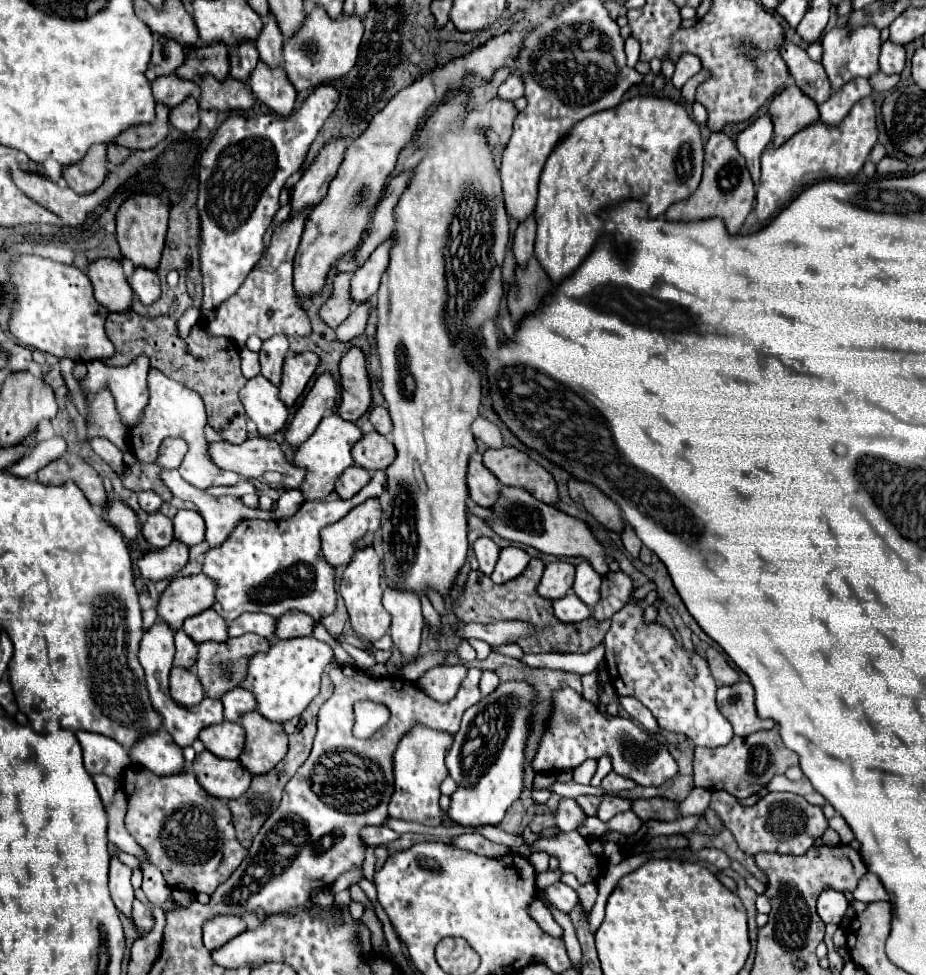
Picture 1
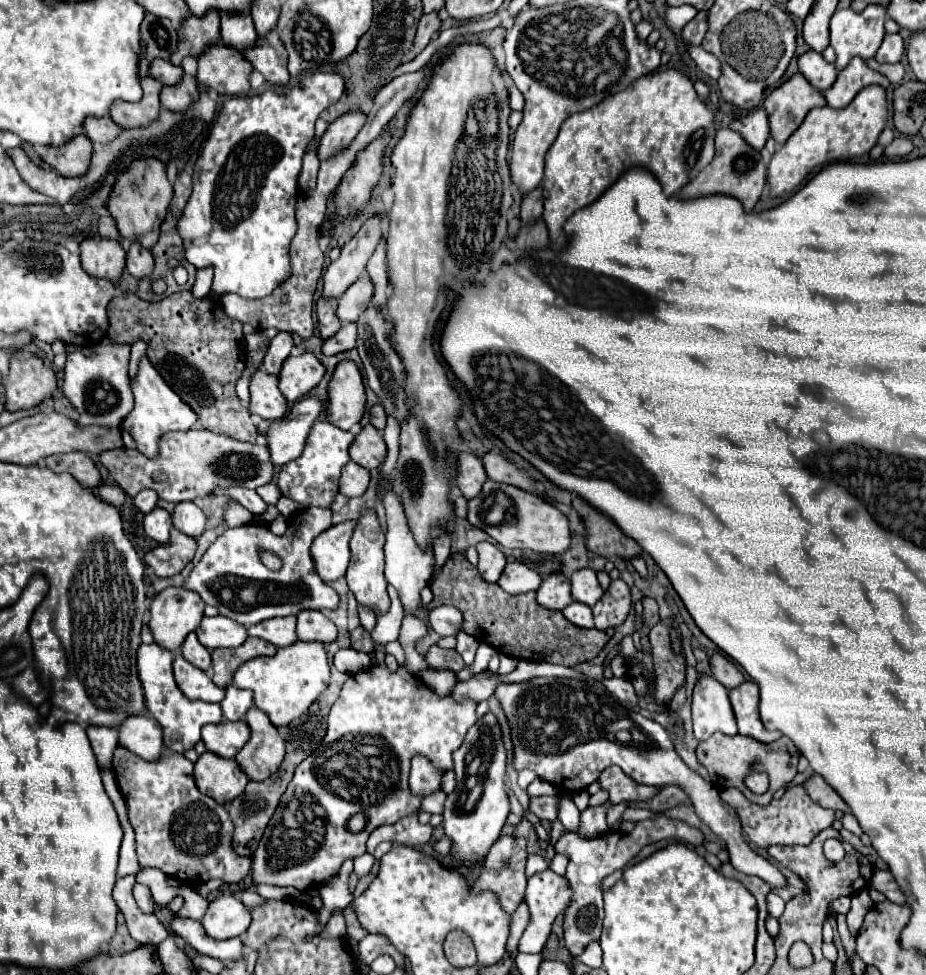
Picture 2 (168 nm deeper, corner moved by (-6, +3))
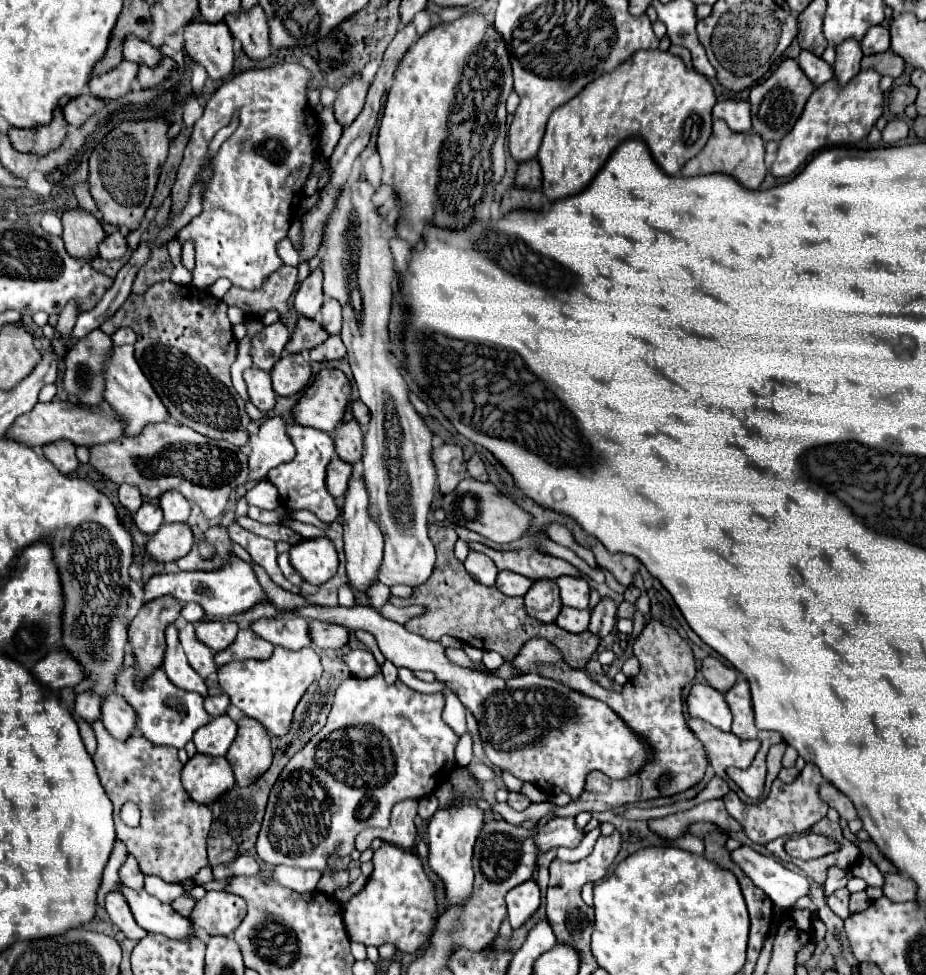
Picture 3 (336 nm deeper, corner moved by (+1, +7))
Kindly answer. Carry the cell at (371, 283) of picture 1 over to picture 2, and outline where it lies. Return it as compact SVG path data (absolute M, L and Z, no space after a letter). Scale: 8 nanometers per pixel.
M368 276L358 278L340 298L338 298L338 310L336 316L342 322L356 322L362 314L362 308L370 302L370 296L374 294L374 284Z

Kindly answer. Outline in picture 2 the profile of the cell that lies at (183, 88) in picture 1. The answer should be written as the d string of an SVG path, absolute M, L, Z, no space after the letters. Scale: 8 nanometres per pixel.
M156 58L150 62L150 76L154 76L156 80L160 80L162 84L176 84L178 78L182 78L182 68L170 64L168 60Z

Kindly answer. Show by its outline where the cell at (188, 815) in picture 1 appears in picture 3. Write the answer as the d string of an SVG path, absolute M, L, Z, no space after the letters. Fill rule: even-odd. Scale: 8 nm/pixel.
M101 720L93 722L93 732L97 738L93 762L101 784L113 802L117 838L127 844L129 854L137 858L137 864L145 874L155 874L165 882L193 878L207 866L207 836L213 816L209 806L187 796L187 790L181 784L183 764L177 758L177 748L151 744L143 736L119 742L105 730ZM127 800L141 808L141 824L137 828L125 826L119 818L119 810Z

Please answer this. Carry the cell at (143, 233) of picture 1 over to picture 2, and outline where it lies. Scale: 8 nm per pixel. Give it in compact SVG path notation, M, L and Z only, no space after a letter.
M136 158L124 172L118 174L110 192L108 210L116 220L122 238L134 240L144 248L152 248L160 236L160 224L162 218L166 216L170 198L172 198L172 184L168 182L166 166L156 158Z

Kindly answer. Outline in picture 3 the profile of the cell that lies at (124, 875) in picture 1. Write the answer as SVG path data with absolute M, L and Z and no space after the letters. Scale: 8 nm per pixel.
M109 892L105 898L105 910L109 914L109 918L119 926L119 930L129 938L129 940L141 940L147 936L147 930L139 928L139 924L135 924L135 918L131 916L131 908L127 904L127 900L123 900L121 892Z

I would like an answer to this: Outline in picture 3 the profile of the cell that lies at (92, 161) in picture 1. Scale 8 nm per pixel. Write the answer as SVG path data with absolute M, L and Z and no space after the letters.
M55 110L53 122L47 126L29 128L29 130L21 130L21 128L9 130L9 138L15 150L35 152L37 156L47 156L55 148L59 148L59 144L65 140L65 134L67 134L67 122L61 110Z

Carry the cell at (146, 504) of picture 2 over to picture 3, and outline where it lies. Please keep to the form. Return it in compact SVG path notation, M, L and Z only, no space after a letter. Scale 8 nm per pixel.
M123 484L123 486L119 486L119 502L121 502L131 514L135 514L135 512L139 510L139 506L143 504L143 496L141 496L141 492L139 492L135 486Z

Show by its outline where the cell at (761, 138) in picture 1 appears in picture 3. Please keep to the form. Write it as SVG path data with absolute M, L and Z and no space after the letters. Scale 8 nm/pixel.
M725 100L713 106L713 118L725 120L735 132L751 130L751 104L745 100Z

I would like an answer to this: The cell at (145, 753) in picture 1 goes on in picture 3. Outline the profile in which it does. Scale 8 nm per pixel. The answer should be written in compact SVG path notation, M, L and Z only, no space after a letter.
M121 694L105 696L101 712L103 712L101 722L105 724L109 734L117 740L127 740L137 728L135 710L127 704L125 698L121 698Z

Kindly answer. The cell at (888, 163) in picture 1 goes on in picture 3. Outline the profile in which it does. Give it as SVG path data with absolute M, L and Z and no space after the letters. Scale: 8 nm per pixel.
M895 118L895 120L891 120L891 122L885 126L881 144L883 144L883 146L893 146L893 144L897 144L899 140L907 138L907 132L909 132L909 126L907 126L901 118Z

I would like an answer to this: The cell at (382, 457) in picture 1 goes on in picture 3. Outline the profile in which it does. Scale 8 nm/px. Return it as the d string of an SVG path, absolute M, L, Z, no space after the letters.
M357 420L343 422L335 430L335 450L341 460L355 464L363 456L363 432Z

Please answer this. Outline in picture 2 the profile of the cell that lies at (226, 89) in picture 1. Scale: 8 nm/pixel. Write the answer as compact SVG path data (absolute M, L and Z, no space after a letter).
M222 42L208 46L198 56L198 82L206 88L218 90L218 94L246 94L250 90L250 72L250 62L236 48L230 48Z

